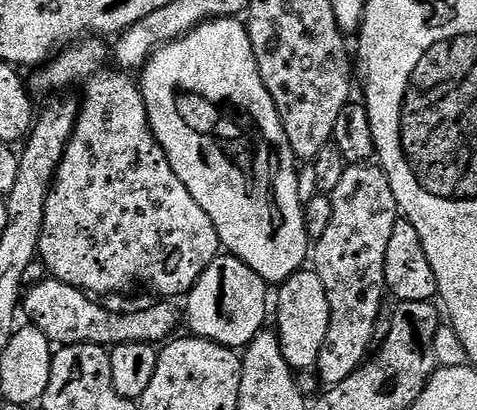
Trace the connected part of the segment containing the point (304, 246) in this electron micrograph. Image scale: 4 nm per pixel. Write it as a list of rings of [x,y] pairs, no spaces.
[[[236,18],[207,20],[205,24],[199,24],[194,31],[188,32],[179,40],[163,44],[144,65],[139,73],[138,83],[142,98],[146,102],[150,130],[158,142],[158,146],[162,146],[174,174],[178,174],[178,179],[182,181],[182,186],[186,186],[186,190],[190,190],[194,202],[198,202],[198,206],[202,206],[202,210],[206,210],[210,222],[214,222],[214,230],[218,230],[221,245],[231,255],[246,262],[246,266],[250,266],[250,270],[254,270],[254,274],[258,274],[272,286],[283,284],[294,273],[301,271],[310,256],[310,241],[304,225],[305,201],[302,196],[300,200],[300,176],[296,173],[298,161],[286,138],[286,130],[282,126],[282,118],[274,106],[274,98],[270,98],[270,90],[266,90],[266,82],[262,82],[262,74],[258,74],[258,62],[254,58],[254,46],[250,46],[250,34],[247,27]]]

